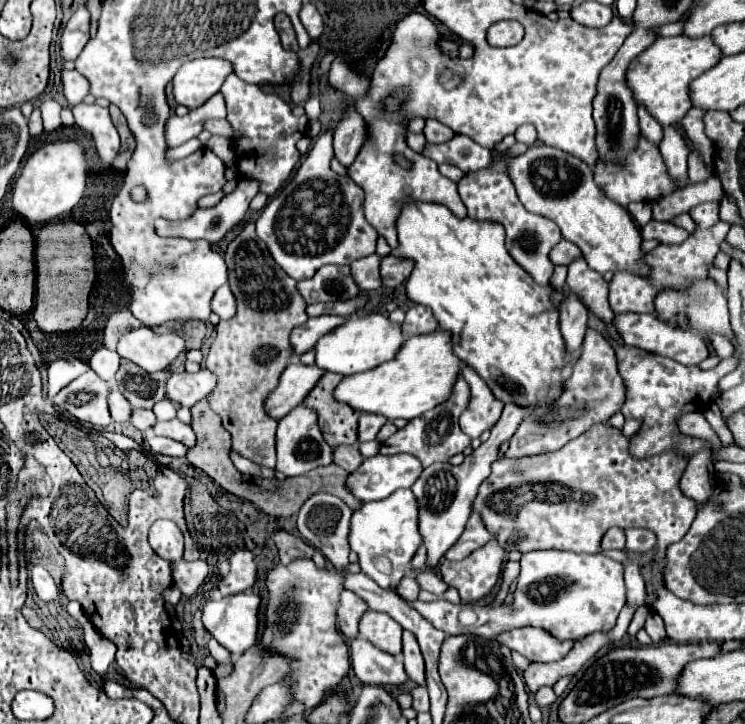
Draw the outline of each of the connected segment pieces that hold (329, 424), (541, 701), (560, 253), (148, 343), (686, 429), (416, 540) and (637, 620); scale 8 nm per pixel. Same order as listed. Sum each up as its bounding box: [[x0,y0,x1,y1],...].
[[304,372,360,448],[535,687,557,708],[550,240,582,266],[116,328,186,372],[678,412,718,450],[350,490,422,590],[628,606,648,636]]

